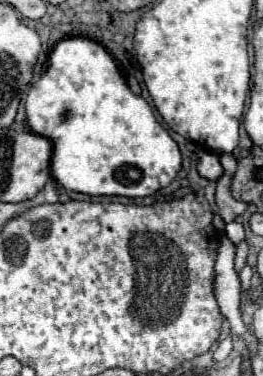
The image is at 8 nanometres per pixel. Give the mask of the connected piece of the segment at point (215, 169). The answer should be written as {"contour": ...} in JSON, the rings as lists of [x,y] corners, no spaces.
{"contour":[[[203,150],[199,154],[199,160],[197,160],[197,170],[203,178],[207,180],[217,180],[221,174],[223,174],[223,166],[219,162],[219,154],[215,152],[209,152],[209,150]]]}

